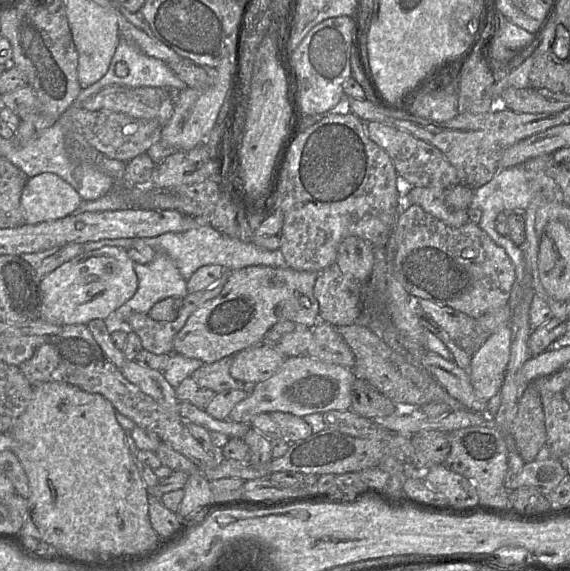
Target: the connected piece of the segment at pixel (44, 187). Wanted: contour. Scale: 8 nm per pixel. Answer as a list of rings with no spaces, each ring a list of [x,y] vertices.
[[[53,173],[28,180],[21,197],[26,224],[38,224],[72,215],[82,202],[78,192]]]

